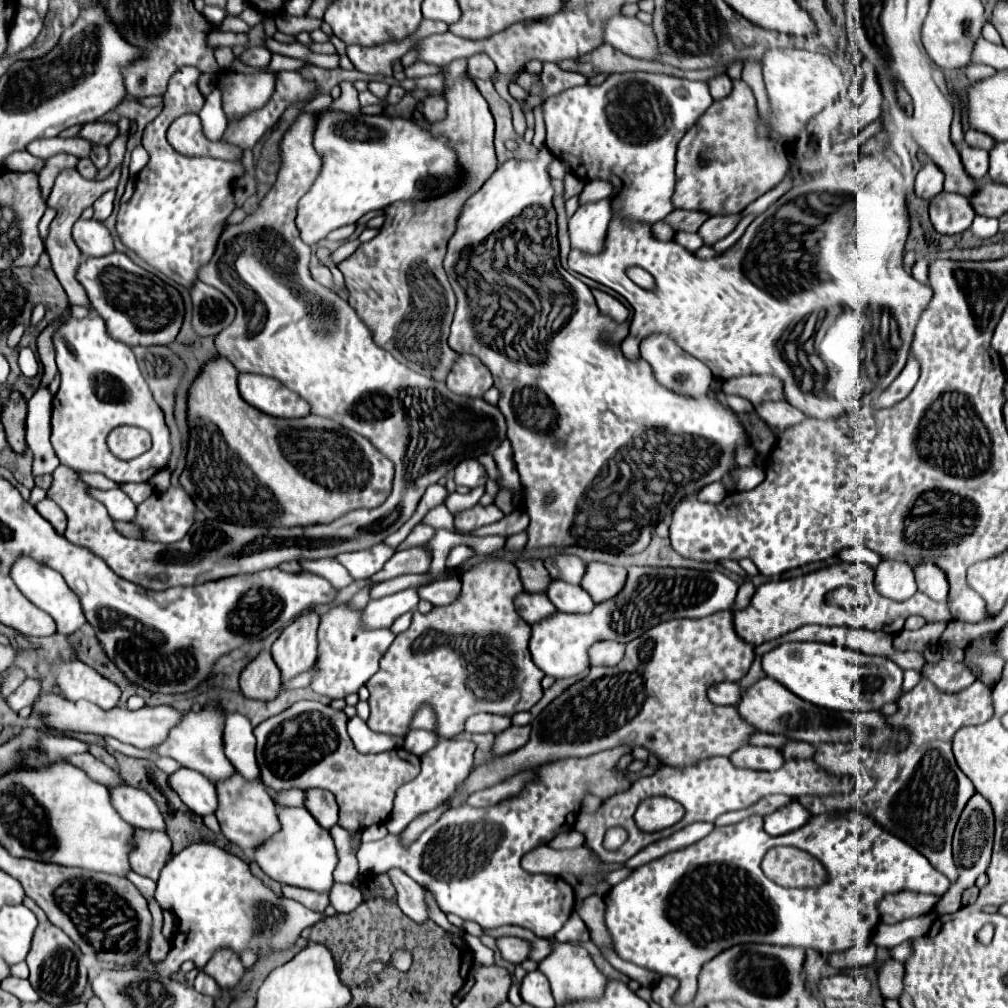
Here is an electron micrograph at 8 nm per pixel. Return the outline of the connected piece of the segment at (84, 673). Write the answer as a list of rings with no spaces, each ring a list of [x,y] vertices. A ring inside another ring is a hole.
[[[81,660],[59,662],[59,664],[55,664],[55,662],[41,664],[39,676],[43,676],[49,670],[55,672],[55,682],[61,688],[61,694],[71,702],[87,700],[87,702],[97,704],[103,710],[111,710],[117,706],[117,702],[121,698],[121,690],[117,684],[103,678],[99,672],[95,672]]]

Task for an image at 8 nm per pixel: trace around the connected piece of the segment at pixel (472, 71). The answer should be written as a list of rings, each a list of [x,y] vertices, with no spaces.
[[[477,54],[469,58],[469,78],[471,80],[491,80],[493,72],[495,72],[495,64],[485,54]]]

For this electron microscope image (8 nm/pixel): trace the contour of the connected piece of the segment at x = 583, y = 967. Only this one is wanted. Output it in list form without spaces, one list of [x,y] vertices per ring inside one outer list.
[[[549,940],[549,942],[551,942],[551,952],[545,960],[539,962],[539,970],[549,978],[555,1002],[563,1004],[569,1000],[581,1000],[581,998],[591,1000],[591,998],[603,996],[603,988],[607,984],[607,978],[595,968],[587,950],[579,944],[563,944],[557,940]]]

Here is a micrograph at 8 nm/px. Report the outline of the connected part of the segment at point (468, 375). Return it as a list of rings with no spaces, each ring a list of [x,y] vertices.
[[[461,354],[453,364],[445,384],[455,394],[479,398],[493,386],[493,378],[489,368],[477,356]]]

